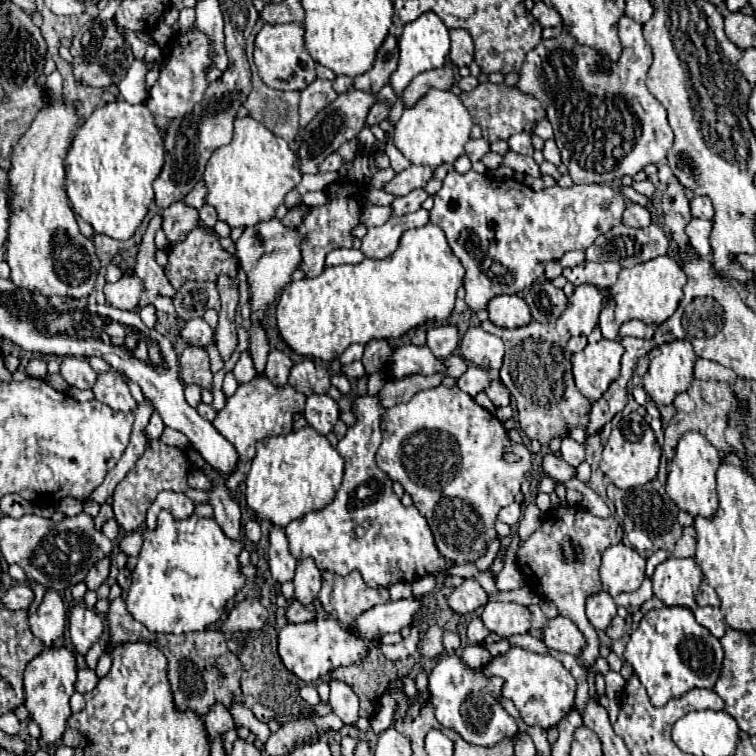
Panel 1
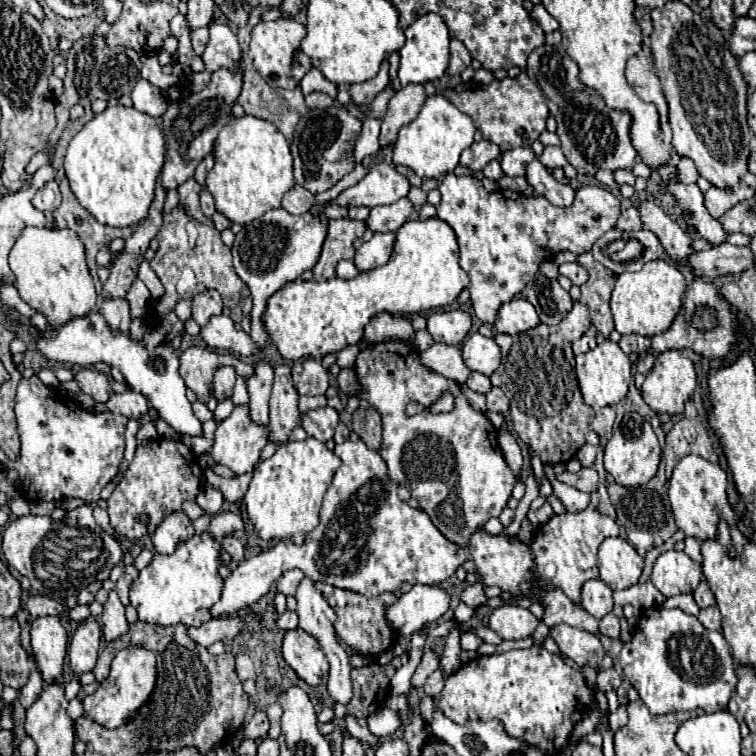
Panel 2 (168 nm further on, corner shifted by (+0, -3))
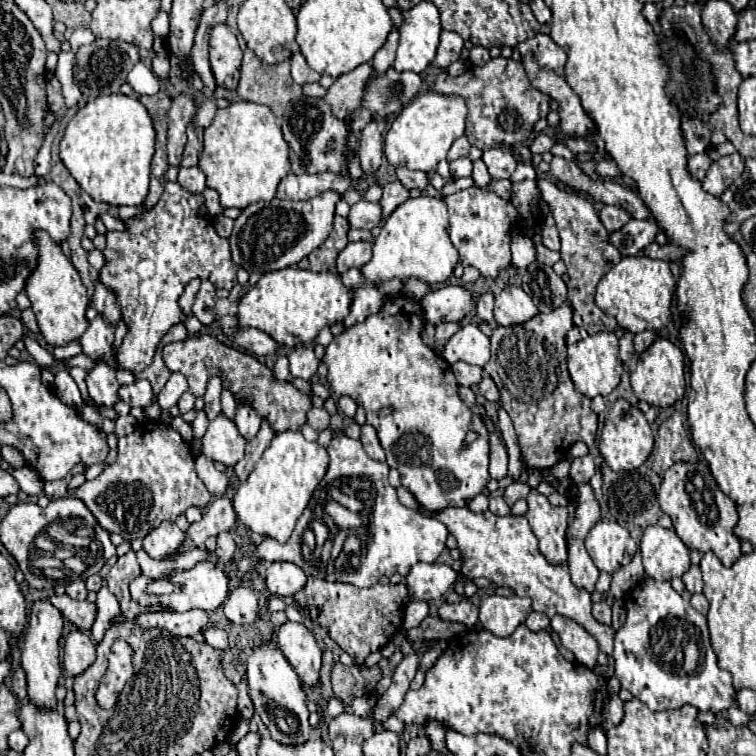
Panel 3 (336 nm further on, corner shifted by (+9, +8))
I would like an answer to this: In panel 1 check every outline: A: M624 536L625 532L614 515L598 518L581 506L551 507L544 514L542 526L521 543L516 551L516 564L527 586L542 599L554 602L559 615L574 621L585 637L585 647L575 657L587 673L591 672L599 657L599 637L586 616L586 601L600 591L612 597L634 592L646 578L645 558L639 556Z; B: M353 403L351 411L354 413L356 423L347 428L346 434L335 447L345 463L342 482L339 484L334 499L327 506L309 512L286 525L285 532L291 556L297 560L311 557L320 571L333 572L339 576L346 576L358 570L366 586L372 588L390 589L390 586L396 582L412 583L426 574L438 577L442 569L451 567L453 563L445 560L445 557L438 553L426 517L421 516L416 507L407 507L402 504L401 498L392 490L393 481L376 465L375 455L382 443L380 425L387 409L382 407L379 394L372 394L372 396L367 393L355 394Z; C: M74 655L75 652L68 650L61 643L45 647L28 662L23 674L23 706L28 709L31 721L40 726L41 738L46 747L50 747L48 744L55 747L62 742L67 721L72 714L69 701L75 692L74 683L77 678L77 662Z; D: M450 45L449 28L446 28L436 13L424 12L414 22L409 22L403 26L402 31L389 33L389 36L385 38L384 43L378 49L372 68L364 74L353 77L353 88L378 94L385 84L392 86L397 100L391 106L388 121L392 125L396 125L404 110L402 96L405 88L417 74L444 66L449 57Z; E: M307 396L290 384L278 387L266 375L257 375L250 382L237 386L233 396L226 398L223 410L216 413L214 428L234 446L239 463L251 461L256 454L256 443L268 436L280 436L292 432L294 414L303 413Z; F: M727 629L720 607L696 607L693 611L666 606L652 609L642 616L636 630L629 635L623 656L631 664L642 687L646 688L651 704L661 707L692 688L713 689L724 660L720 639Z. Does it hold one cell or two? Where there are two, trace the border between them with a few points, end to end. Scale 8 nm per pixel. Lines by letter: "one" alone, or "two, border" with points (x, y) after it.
A: two, border (625, 541), (610, 545), (601, 554), (598, 574), (602, 590)
B: one
C: one
D: two, border (398, 33), (398, 60), (395, 69), (389, 76), (389, 83)
E: one
F: two, border (693, 611), (694, 618), (719, 639)

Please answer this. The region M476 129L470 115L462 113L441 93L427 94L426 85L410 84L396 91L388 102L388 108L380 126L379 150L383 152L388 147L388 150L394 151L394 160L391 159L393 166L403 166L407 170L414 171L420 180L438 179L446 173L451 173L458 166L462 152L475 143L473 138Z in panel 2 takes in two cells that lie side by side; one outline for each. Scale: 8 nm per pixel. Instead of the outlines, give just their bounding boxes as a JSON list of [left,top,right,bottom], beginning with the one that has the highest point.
[[379,84,429,150],[391,93,476,180]]

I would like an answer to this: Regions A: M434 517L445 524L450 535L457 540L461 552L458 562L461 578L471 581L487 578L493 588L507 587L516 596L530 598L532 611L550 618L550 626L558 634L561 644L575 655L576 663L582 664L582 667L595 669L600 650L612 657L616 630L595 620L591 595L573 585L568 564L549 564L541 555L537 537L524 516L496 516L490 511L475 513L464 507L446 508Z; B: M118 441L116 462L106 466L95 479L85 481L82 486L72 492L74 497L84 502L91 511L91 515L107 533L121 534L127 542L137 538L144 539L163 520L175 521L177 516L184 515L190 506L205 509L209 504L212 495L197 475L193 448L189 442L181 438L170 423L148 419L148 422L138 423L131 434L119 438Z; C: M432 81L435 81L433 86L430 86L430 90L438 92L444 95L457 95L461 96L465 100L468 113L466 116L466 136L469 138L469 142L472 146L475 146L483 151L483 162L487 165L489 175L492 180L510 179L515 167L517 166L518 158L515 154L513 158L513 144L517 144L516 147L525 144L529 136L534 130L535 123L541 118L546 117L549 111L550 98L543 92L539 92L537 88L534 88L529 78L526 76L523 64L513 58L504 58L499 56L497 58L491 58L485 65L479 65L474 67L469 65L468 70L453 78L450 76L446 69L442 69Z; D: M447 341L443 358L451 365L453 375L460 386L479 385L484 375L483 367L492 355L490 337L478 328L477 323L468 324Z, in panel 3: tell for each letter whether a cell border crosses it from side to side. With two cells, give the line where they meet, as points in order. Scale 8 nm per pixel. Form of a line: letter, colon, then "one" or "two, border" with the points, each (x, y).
A: two, border (550, 619), (556, 614), (574, 619), (597, 642), (600, 649)
B: one
C: two, border (511, 148), (493, 146), (483, 151)
D: two, border (451, 365), (462, 360), (482, 367)

